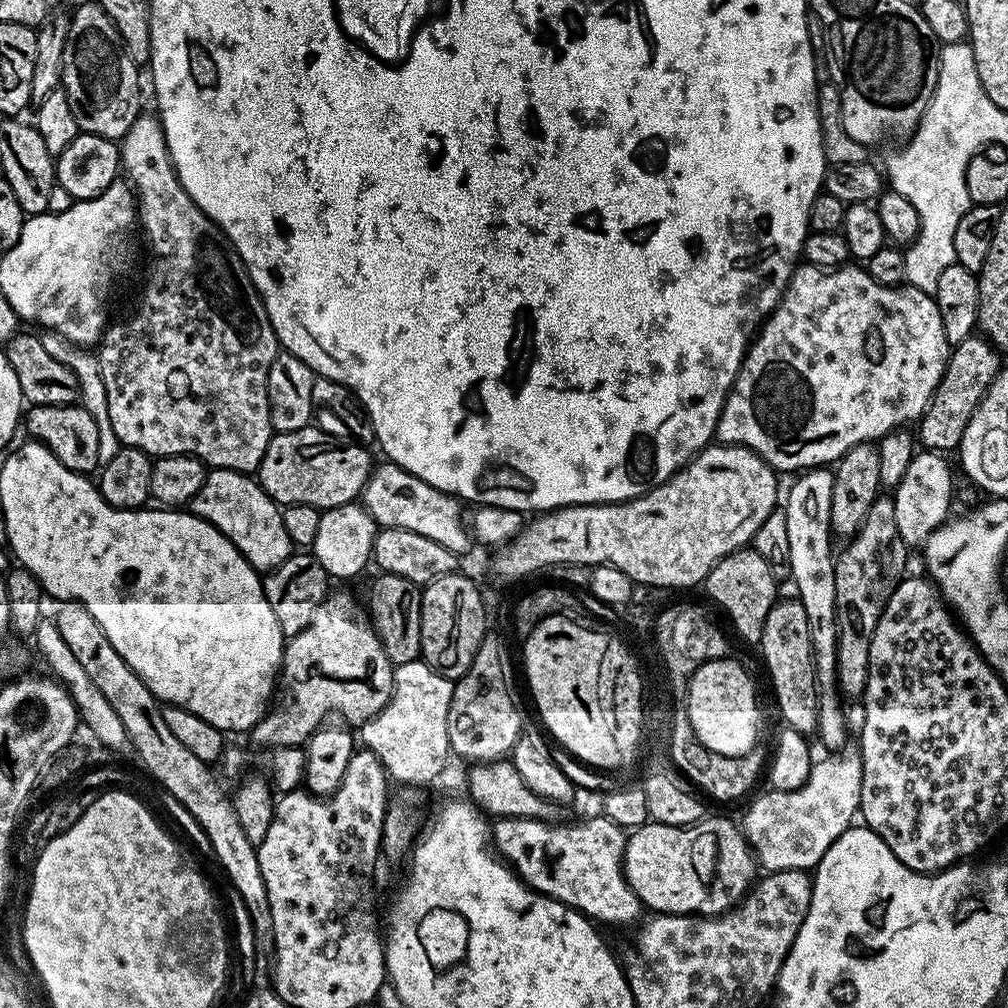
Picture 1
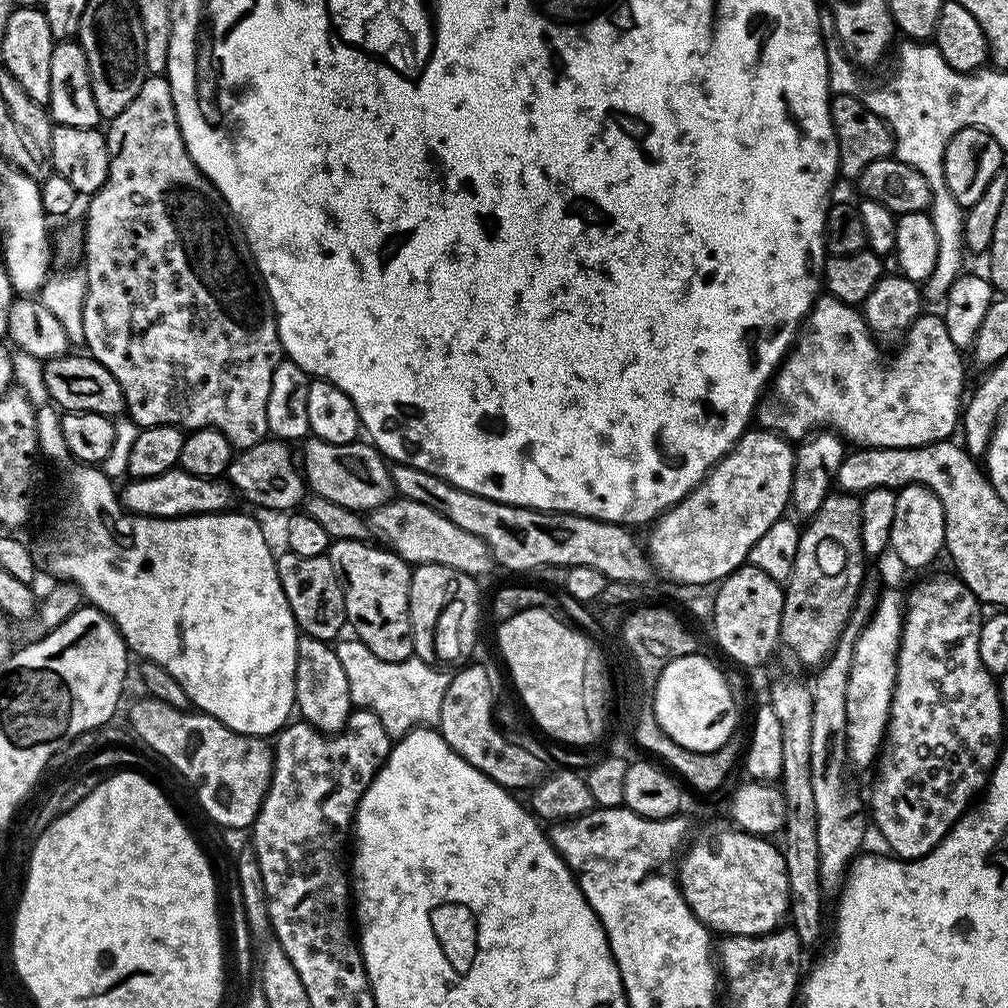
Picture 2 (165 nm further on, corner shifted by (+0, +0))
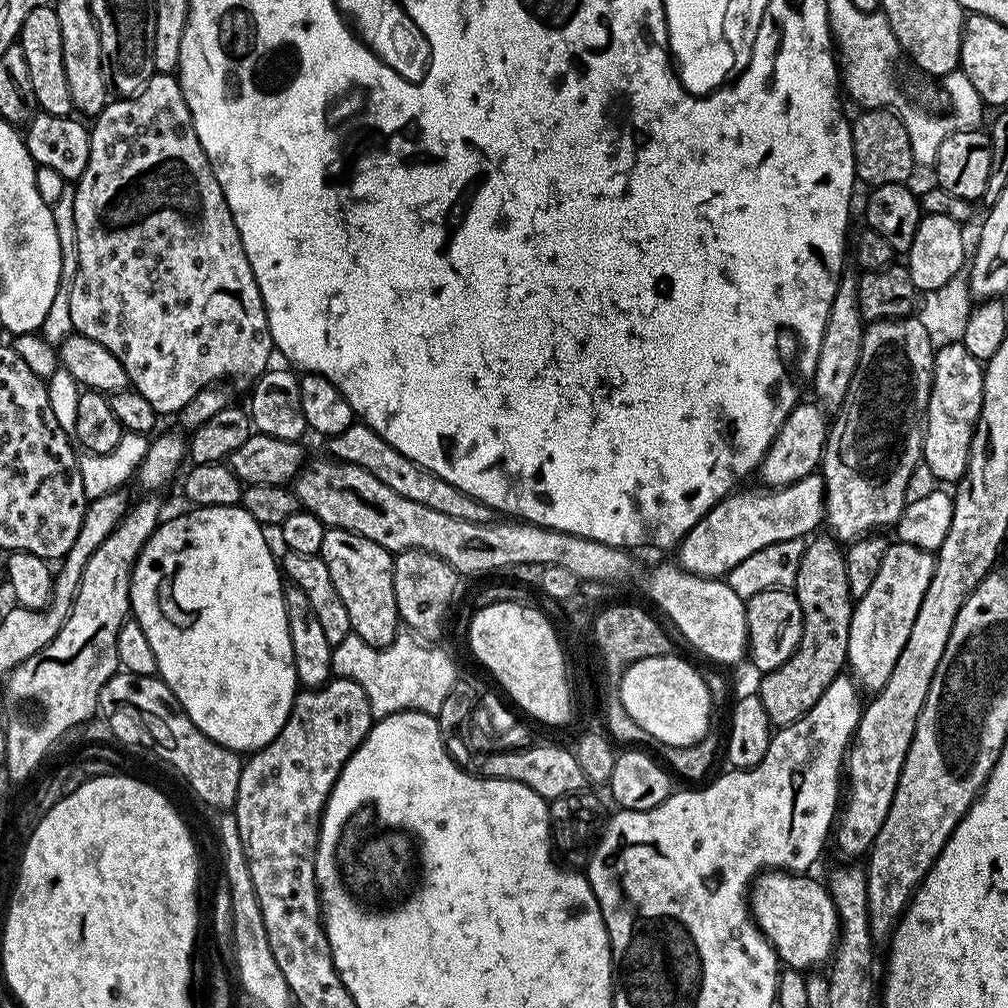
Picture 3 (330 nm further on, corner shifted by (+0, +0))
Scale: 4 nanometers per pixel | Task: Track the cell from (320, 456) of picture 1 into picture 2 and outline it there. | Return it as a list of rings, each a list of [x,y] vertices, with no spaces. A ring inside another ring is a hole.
[[[266,438],[253,448],[239,449],[228,467],[227,483],[260,508],[284,513],[299,509],[306,499],[306,485],[301,469],[294,463],[294,452],[288,448],[291,447],[283,440]]]

